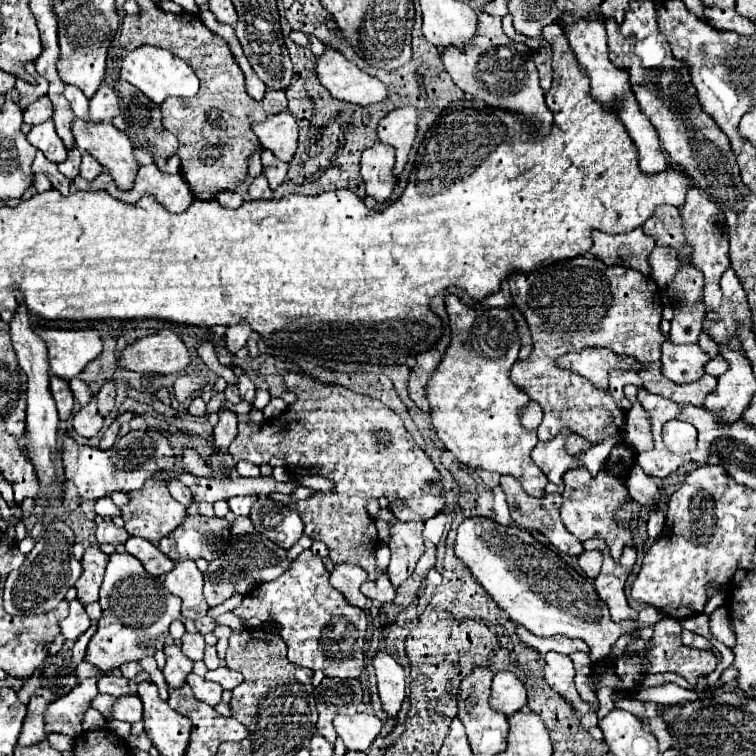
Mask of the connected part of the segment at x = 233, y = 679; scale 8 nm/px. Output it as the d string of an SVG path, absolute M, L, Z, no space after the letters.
M220 666L220 668L216 668L216 670L208 670L208 672L206 672L206 678L208 678L210 682L218 682L224 690L234 690L234 688L244 680L244 676L242 676L240 672L230 670L230 668L226 668L226 666Z

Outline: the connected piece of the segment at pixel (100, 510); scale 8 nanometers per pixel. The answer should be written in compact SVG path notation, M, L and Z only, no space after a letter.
M102 498L102 500L96 500L96 514L104 518L120 516L120 508L110 498Z

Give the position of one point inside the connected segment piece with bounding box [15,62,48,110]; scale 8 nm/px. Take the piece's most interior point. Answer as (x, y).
(29, 93)

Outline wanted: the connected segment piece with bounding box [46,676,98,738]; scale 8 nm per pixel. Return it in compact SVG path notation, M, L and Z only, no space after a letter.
M84 678L70 694L52 702L46 710L46 732L58 732L76 738L82 732L84 712L98 694L96 678Z

